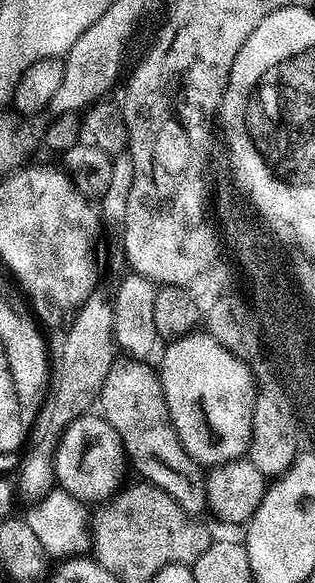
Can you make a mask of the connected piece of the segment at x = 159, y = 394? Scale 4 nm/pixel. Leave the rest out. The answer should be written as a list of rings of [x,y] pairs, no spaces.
[[[124,357],[122,361],[115,360],[109,368],[108,375],[105,376],[105,384],[97,399],[98,413],[110,424],[113,432],[117,432],[117,436],[121,436],[126,461],[129,463],[130,469],[132,466],[139,473],[138,477],[142,481],[150,482],[151,485],[161,488],[169,496],[173,496],[173,500],[177,500],[177,504],[186,514],[202,515],[207,510],[205,474],[200,463],[193,461],[185,452],[177,432],[173,428],[169,408],[165,404],[165,392],[158,373],[152,367],[146,366],[144,362],[136,362],[134,358]]]

